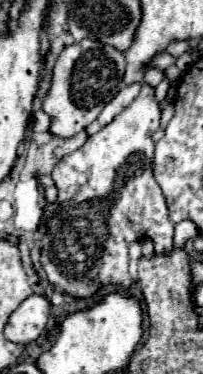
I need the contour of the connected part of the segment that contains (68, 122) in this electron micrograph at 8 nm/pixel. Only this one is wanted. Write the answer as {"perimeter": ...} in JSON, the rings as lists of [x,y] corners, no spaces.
{"perimeter":[[[84,39],[80,43],[64,47],[54,67],[50,91],[42,101],[44,113],[50,115],[52,119],[50,133],[58,137],[72,137],[80,133],[84,127],[88,127],[104,109],[104,105],[110,99],[114,99],[114,95],[124,85],[122,81],[124,71],[126,71],[126,57],[110,45]]]}

